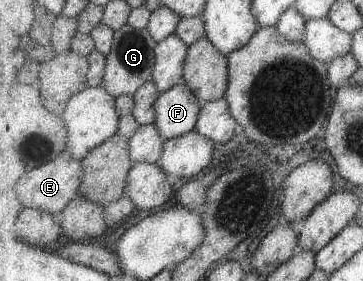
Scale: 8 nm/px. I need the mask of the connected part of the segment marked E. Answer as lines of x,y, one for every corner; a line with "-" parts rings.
60,153
56,161
28,171
16,187
16,191
20,193
23,208
40,209
40,211
46,211
54,217
60,216
62,211
80,196
82,181
85,177
82,165
81,161
74,159
70,153

